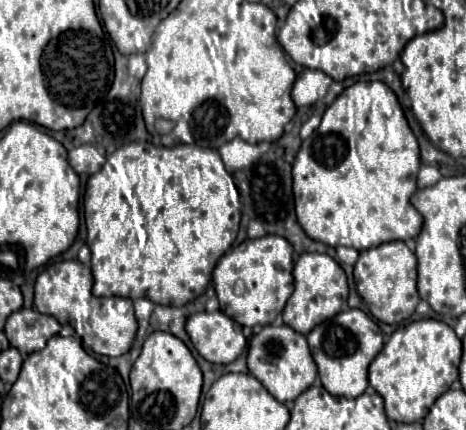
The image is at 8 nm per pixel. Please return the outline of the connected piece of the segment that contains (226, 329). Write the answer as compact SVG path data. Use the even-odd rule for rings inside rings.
M197 312L187 318L185 330L195 350L213 364L229 364L245 350L243 328L223 312Z

